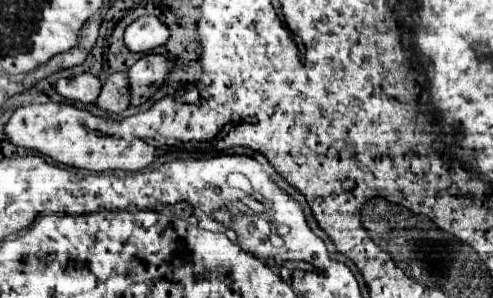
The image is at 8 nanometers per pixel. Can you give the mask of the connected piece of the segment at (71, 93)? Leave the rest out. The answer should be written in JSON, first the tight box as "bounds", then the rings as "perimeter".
{"bounds":[56,73,102,103],"perimeter":[[[80,73],[76,77],[64,77],[56,83],[56,91],[70,101],[94,103],[100,95],[102,81],[92,73]]]}

